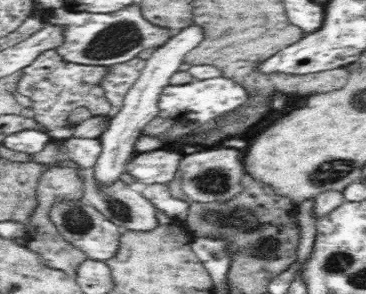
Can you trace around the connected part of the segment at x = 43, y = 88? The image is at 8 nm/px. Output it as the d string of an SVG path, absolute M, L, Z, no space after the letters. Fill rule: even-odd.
M57 50L41 52L32 64L22 69L16 91L27 95L34 101L34 119L46 127L53 140L68 140L72 137L72 128L68 118L75 108L87 108L93 116L106 116L111 102L105 97L102 79L110 72L110 66L83 66L65 61Z

